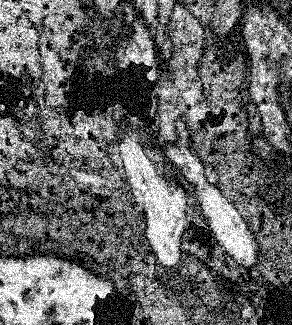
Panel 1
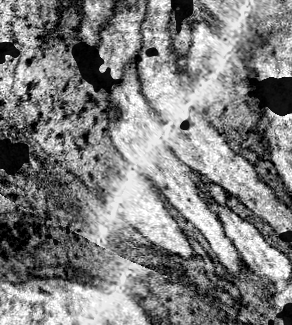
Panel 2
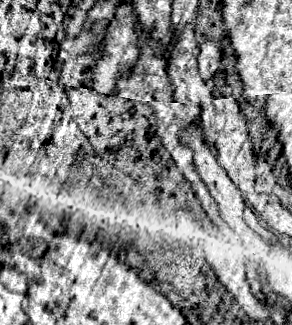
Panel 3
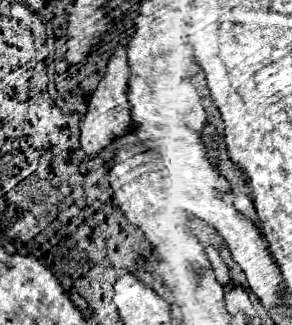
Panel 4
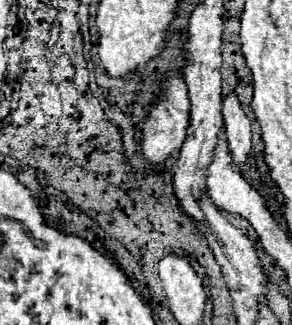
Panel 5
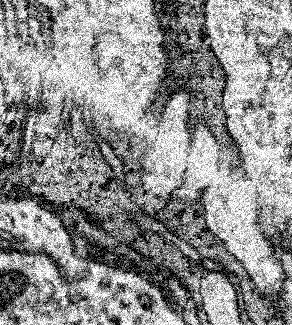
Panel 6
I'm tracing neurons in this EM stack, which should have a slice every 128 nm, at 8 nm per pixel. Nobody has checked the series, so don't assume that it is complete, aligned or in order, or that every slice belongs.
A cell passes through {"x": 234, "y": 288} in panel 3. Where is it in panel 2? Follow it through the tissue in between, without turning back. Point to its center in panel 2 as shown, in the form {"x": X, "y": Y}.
{"x": 147, "y": 216}

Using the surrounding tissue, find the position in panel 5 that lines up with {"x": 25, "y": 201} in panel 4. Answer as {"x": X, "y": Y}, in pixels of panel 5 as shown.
{"x": 61, "y": 178}

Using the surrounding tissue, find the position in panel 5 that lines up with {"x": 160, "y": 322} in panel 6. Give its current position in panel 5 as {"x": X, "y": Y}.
{"x": 119, "y": 306}

